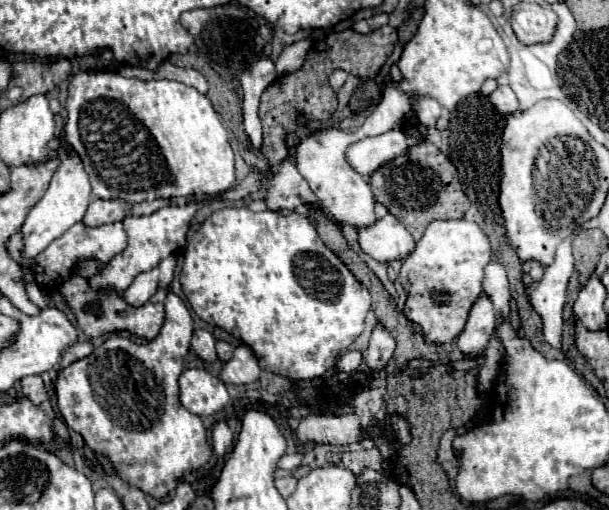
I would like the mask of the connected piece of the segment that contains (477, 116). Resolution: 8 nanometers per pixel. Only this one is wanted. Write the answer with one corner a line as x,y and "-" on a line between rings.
473,94
469,98
465,98
455,112
451,114
451,122
449,122
449,144
451,144
451,152
449,158
455,164
461,184
465,188
473,188
473,202
477,204
479,212
485,218
485,234
489,236
491,248
493,248
493,256
507,268
507,276
509,276
509,284
511,284
511,294
517,300
517,308
519,308
519,316
521,316
521,326
523,326
523,334
529,338
531,346
535,350
539,350
545,358
553,360
565,360
561,350
551,348
549,344
545,344
543,332
541,332
541,316
535,312
535,308
529,304
527,298
527,290
523,286
523,270
521,270
521,262
517,258
517,254
513,252
513,248
507,242
507,234
505,234
505,224
503,224
503,216
499,210
499,172
501,172
501,156
499,156
499,140
505,128
505,116
501,116
491,100
485,94

